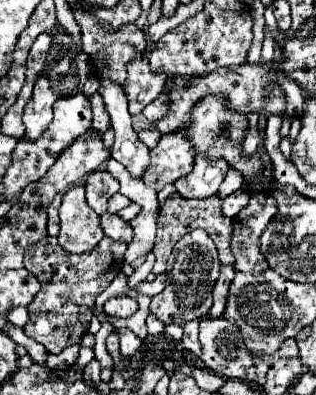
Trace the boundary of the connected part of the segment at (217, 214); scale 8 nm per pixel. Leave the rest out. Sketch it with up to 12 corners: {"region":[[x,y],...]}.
{"region":[[222,198],[166,200],[158,214],[154,274],[180,236],[202,228],[218,248],[220,262],[232,264],[232,220]]}

